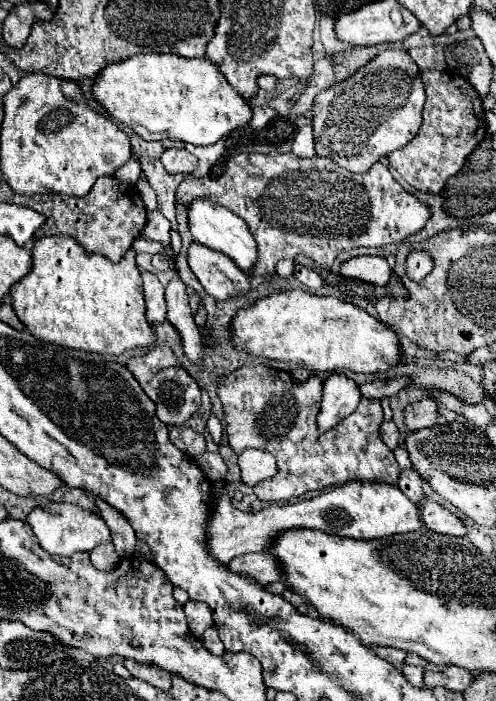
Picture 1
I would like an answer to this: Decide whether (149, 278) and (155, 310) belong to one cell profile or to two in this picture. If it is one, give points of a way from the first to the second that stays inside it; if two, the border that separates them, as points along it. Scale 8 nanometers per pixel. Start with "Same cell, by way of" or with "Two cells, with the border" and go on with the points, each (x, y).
Same cell, by way of (154, 294)

